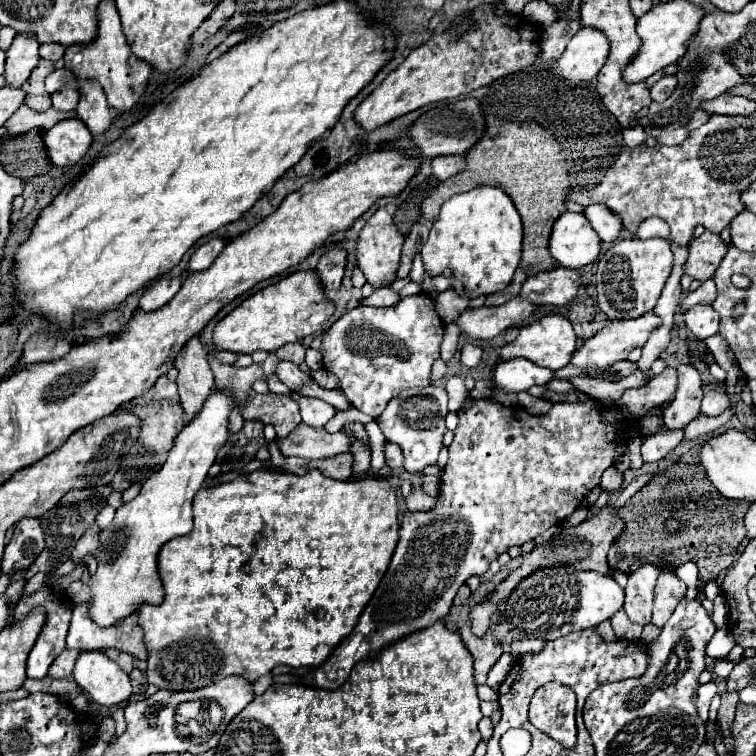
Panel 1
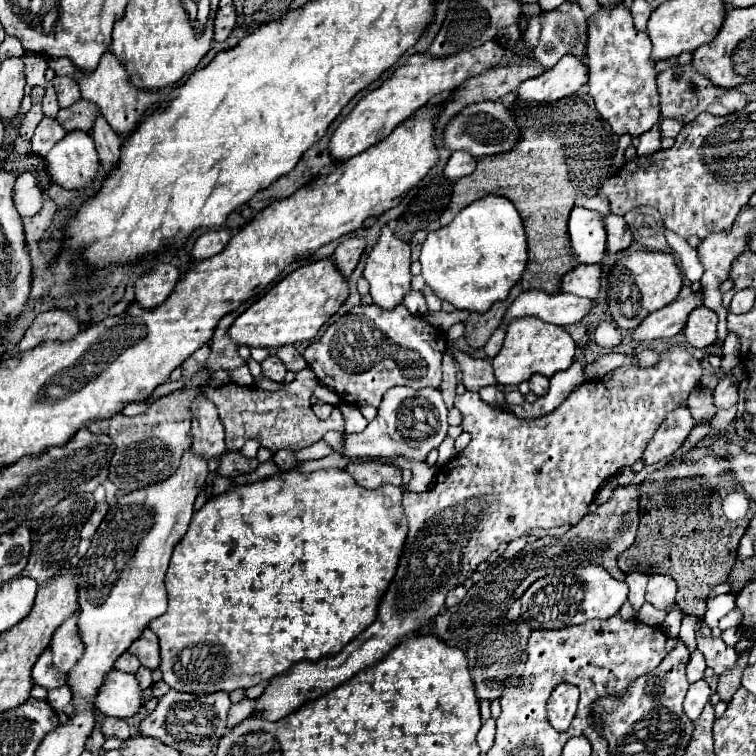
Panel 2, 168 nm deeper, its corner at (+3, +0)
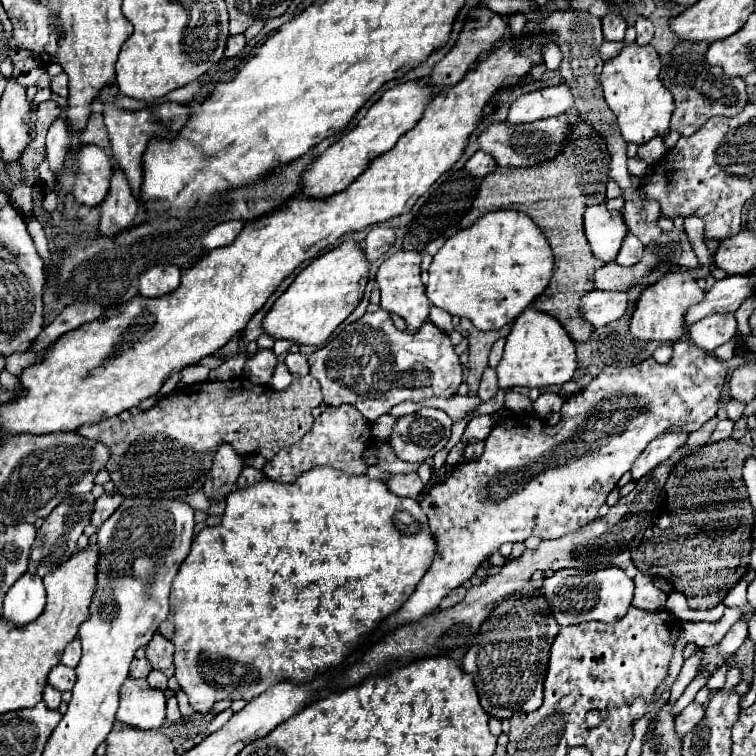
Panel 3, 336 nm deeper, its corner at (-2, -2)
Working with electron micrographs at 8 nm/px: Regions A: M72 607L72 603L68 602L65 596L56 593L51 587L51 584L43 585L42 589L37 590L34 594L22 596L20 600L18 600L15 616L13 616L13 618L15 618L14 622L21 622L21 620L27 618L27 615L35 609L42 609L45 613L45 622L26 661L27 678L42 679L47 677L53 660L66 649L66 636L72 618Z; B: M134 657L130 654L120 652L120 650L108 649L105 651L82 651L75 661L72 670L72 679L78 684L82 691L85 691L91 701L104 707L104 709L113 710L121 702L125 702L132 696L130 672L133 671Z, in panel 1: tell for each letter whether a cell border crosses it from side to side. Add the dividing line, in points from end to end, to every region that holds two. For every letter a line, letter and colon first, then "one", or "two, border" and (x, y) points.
A: one
B: two, border (105, 651), (115, 663), (127, 675)

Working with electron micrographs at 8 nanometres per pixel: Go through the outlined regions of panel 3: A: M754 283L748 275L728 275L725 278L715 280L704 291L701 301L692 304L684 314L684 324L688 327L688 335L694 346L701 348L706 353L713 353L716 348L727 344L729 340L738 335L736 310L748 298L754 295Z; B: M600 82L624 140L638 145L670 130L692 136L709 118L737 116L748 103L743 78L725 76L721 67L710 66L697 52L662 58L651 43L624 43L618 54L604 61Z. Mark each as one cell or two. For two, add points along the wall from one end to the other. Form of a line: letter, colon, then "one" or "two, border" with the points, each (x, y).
A: two, border (733, 313), (725, 312), (723, 314), (707, 315), (688, 327)
B: two, border (663, 58), (659, 76), (662, 84), (672, 96), (673, 110), (669, 119), (670, 129)

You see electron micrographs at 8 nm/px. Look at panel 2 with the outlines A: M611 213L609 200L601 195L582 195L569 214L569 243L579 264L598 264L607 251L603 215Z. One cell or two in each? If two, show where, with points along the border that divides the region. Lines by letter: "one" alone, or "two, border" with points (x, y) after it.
A: two, border (575, 205), (596, 210), (603, 214)

